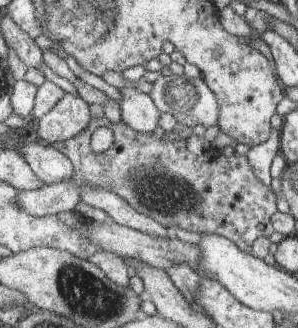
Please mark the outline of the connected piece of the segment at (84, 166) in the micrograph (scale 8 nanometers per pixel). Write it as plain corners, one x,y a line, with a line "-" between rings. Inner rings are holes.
92,118
89,126
75,138
50,144
66,156
74,167
72,180
61,180
59,183
47,184
43,188
33,191
21,191
18,194
18,204
21,210
33,214
33,216
51,215
61,213
69,215
73,212
75,204
79,204
83,198
83,188
102,188
119,194
137,212
145,214
147,218
153,218
161,226
171,229
183,228
187,231
202,234
218,234
235,242
239,250
251,254
251,248
257,238
271,236
275,232
273,218
277,212
277,195
255,174
255,170
249,162
248,155
233,153
225,156
221,151
210,148
202,155
195,155
187,148
187,138
181,139
173,130
164,132
160,137
149,132
137,132
131,128
125,120
111,122
109,118
-
99,126
109,126
115,132
115,142
105,152
95,152
92,148
92,138

